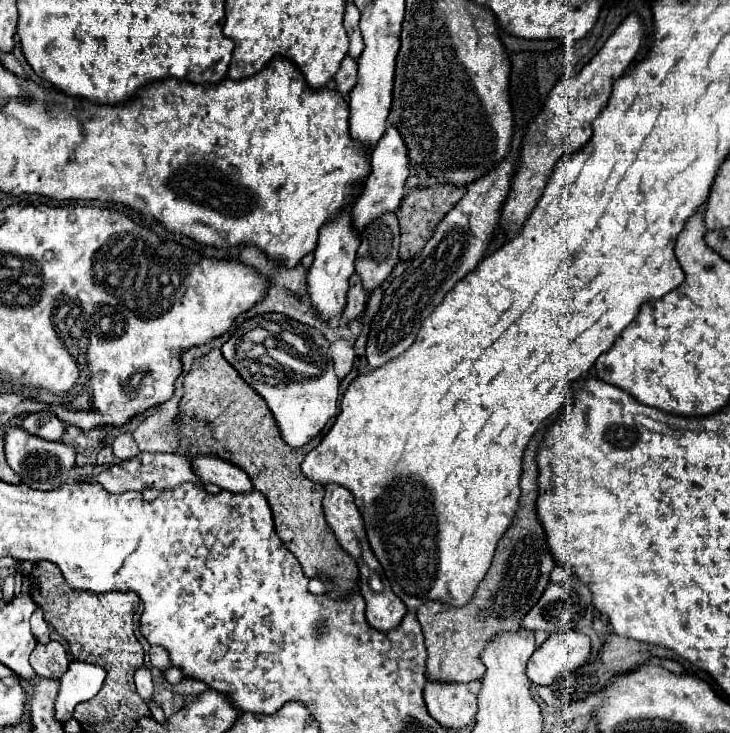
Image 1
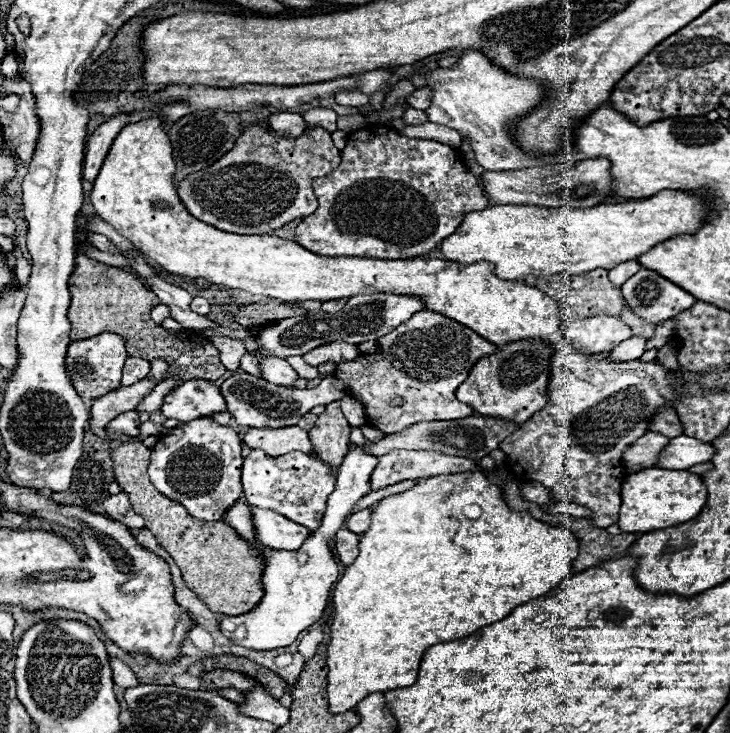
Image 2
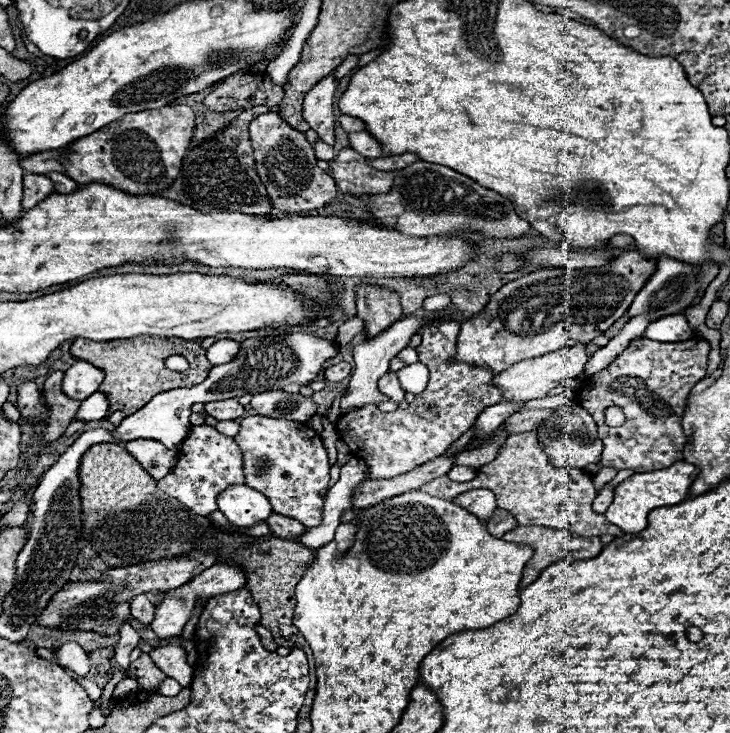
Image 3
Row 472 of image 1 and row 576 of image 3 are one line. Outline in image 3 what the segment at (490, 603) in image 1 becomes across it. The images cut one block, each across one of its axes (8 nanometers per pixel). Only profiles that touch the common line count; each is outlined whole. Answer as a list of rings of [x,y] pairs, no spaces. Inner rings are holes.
[[[518,526],[510,532],[504,534],[504,540],[506,542],[520,542],[520,544],[528,544],[532,546],[534,550],[534,556],[530,558],[530,562],[526,564],[524,568],[524,574],[522,574],[522,580],[520,580],[520,588],[526,588],[528,584],[532,584],[540,572],[544,568],[548,568],[550,564],[556,564],[560,560],[566,560],[566,558],[576,558],[576,560],[586,560],[586,558],[594,558],[600,554],[602,550],[602,544],[600,544],[600,538],[596,536],[576,536],[568,530],[554,530],[554,528],[544,528],[544,526]]]

